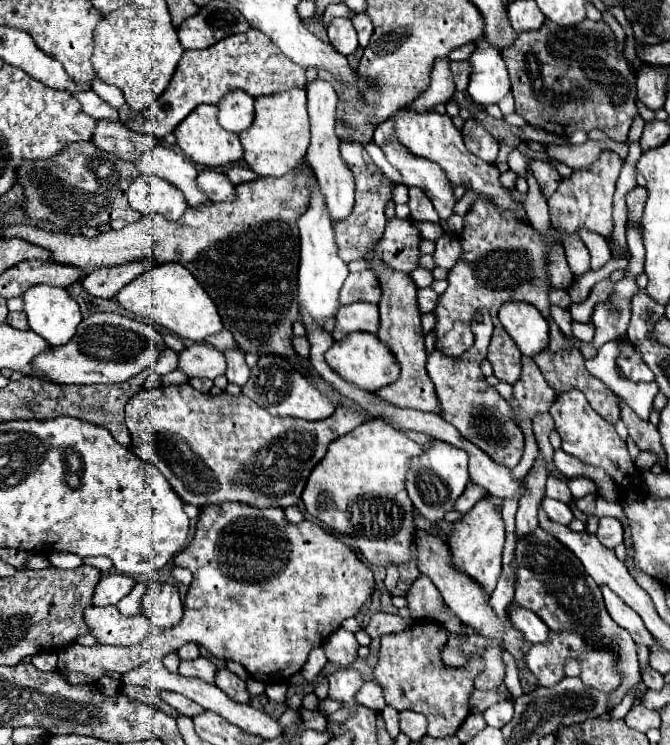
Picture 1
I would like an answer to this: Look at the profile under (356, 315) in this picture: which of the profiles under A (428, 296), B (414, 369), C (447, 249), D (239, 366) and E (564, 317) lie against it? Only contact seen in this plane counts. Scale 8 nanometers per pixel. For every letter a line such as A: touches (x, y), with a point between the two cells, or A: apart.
A: apart
B: touches (379, 318)
C: apart
D: apart
E: apart

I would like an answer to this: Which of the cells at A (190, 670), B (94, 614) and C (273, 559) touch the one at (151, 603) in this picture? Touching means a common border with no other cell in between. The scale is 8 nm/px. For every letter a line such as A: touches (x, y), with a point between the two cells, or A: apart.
A: apart
B: touches (148, 621)
C: touches (176, 624)

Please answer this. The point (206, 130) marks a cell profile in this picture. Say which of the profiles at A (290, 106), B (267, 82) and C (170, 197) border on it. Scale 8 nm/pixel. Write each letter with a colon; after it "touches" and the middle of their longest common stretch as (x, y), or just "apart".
A: touches (242, 146)
B: touches (185, 117)
C: apart

